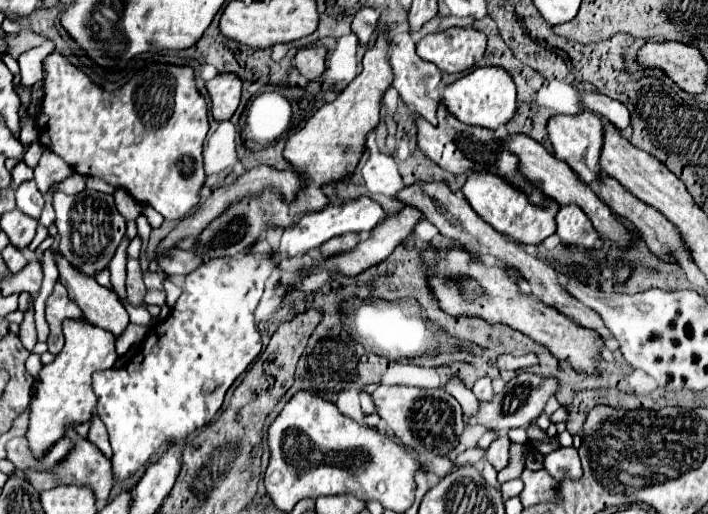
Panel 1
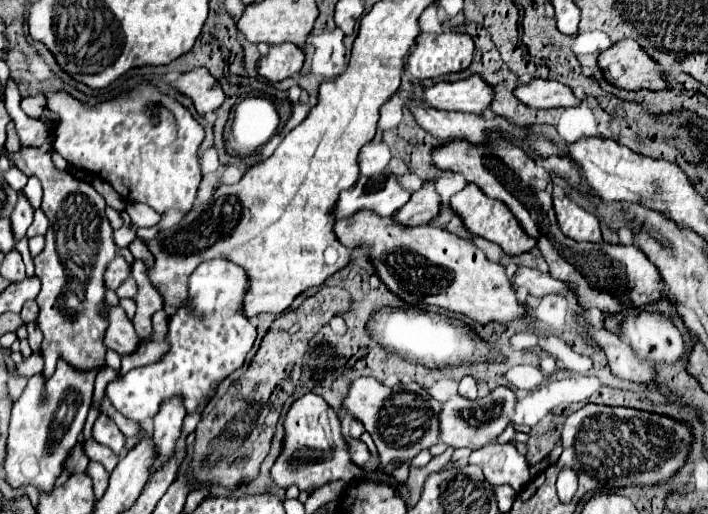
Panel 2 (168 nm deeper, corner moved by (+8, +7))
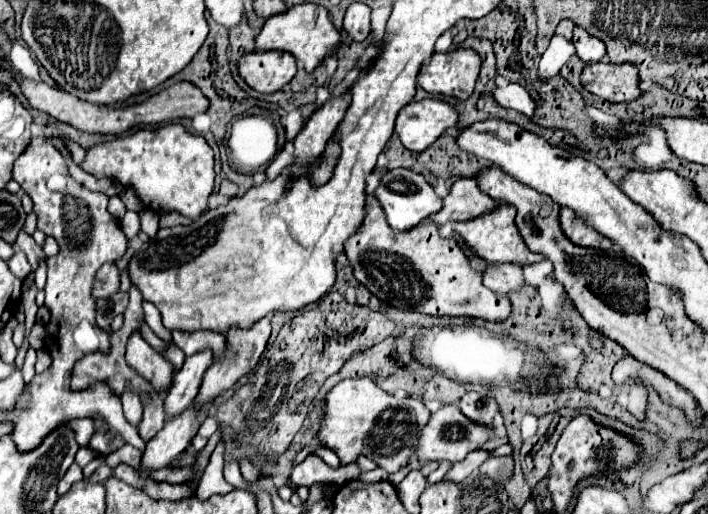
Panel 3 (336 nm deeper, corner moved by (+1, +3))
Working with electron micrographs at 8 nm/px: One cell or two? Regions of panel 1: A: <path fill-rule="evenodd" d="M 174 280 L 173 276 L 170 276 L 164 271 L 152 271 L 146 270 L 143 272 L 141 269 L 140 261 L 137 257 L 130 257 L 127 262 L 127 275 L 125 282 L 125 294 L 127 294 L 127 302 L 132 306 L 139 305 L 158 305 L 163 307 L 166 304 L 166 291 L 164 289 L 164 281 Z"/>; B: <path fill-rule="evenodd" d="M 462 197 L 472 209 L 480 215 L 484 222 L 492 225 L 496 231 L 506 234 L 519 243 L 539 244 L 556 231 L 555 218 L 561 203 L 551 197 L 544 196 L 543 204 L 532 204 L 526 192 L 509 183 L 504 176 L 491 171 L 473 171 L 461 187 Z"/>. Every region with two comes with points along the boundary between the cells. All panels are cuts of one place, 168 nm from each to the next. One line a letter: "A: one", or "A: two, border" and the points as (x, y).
A: two, border (144, 272), (143, 282), (146, 291), (143, 302), (145, 304)
B: one

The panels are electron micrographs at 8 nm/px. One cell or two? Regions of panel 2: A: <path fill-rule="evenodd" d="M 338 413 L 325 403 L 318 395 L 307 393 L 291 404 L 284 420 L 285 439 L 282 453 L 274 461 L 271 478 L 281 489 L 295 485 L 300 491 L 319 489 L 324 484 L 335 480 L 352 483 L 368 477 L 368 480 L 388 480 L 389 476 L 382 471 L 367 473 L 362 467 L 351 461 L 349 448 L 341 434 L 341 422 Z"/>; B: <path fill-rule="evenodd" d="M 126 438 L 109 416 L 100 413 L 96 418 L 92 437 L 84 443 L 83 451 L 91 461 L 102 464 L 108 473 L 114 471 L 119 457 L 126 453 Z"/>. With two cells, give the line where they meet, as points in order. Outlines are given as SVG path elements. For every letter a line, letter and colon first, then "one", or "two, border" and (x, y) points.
A: one
B: two, border (91, 438), (95, 442), (107, 445), (119, 456)

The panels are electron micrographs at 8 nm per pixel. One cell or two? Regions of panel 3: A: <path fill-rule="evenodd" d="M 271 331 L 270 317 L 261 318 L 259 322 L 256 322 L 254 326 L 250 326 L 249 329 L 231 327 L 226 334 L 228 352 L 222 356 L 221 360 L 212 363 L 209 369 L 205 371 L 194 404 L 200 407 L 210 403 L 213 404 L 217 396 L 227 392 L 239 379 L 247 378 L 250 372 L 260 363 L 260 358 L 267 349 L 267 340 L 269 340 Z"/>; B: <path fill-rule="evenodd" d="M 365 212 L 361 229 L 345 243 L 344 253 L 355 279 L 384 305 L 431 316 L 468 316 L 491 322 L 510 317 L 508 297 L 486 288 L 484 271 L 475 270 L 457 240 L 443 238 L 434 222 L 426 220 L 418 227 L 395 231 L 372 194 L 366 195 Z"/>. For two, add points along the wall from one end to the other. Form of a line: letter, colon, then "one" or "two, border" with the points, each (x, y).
A: one
B: one

